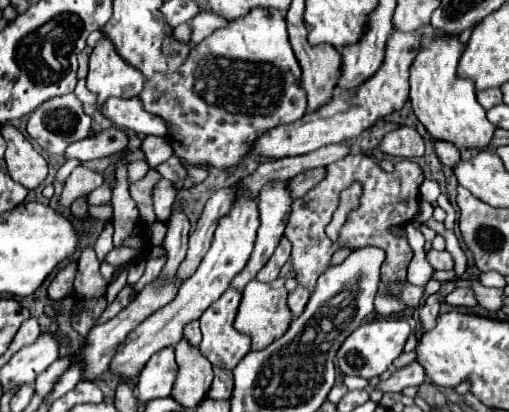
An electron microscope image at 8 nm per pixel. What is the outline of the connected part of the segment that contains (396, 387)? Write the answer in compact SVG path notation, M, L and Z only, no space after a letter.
M410 362L408 366L394 370L386 382L378 382L376 388L384 392L402 392L406 386L420 386L426 380L424 366L420 362Z

